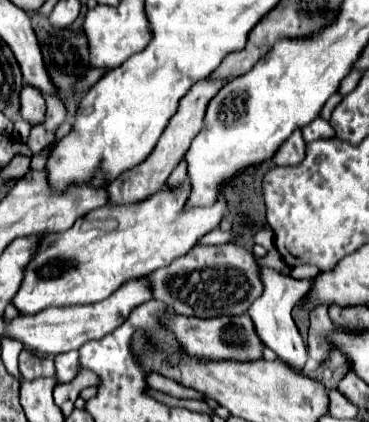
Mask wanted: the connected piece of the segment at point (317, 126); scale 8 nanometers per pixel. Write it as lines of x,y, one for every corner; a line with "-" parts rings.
320,116
316,120
312,120
304,130
304,140
306,142
314,142
314,140
328,140
328,138
334,138
334,130
330,126
330,122
322,120

